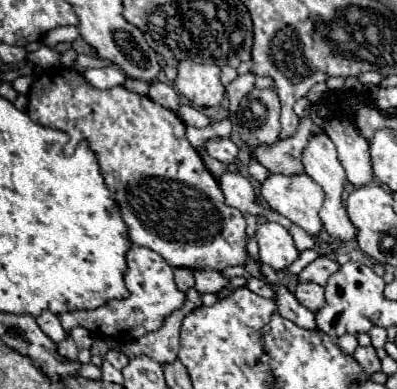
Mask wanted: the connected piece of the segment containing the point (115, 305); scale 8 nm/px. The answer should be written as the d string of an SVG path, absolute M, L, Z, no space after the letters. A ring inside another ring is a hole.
M131 247L127 255L127 273L125 285L131 291L127 299L113 299L101 309L91 311L69 311L59 315L61 325L69 333L73 327L85 327L91 333L99 333L105 337L121 337L121 339L139 339L149 331L157 331L163 319L171 315L175 309L181 309L185 303L185 293L177 289L173 281L173 267L155 251L147 247Z

